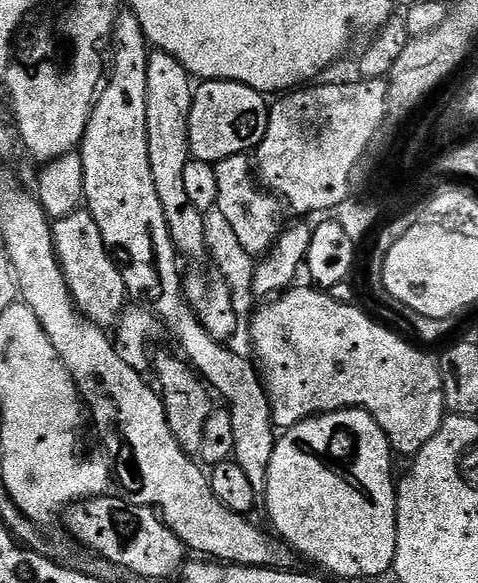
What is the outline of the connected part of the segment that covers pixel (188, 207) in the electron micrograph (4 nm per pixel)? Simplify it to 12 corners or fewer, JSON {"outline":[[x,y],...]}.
{"outline":[[167,52],[148,58],[148,162],[175,249],[206,256],[184,190],[195,85]]}

